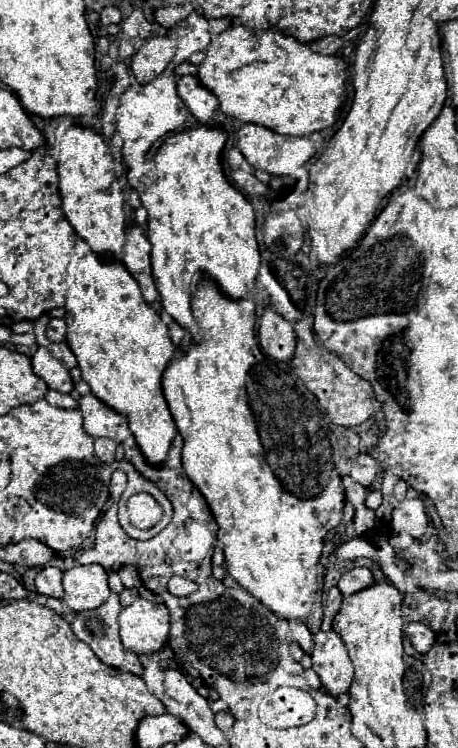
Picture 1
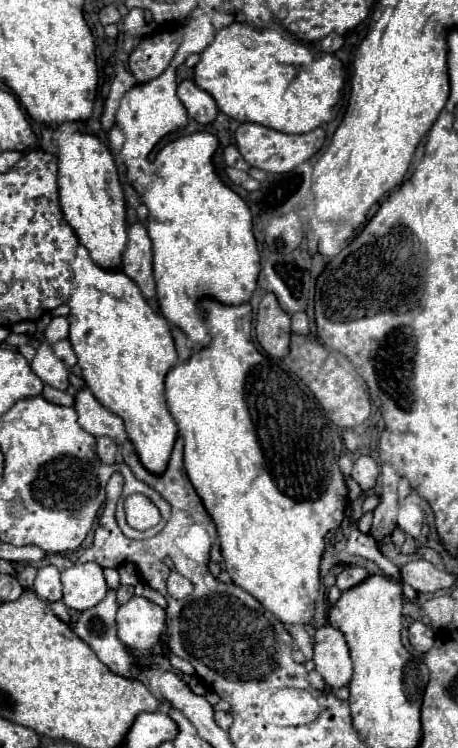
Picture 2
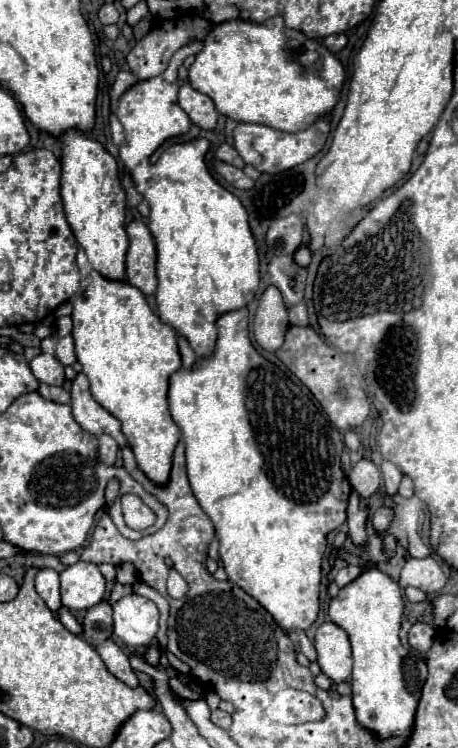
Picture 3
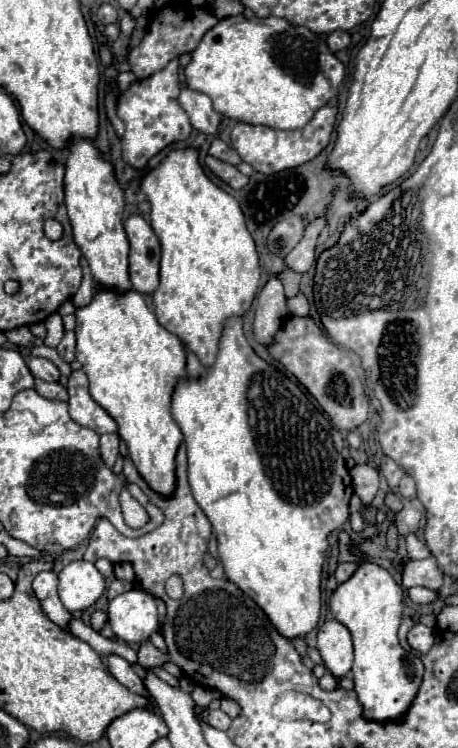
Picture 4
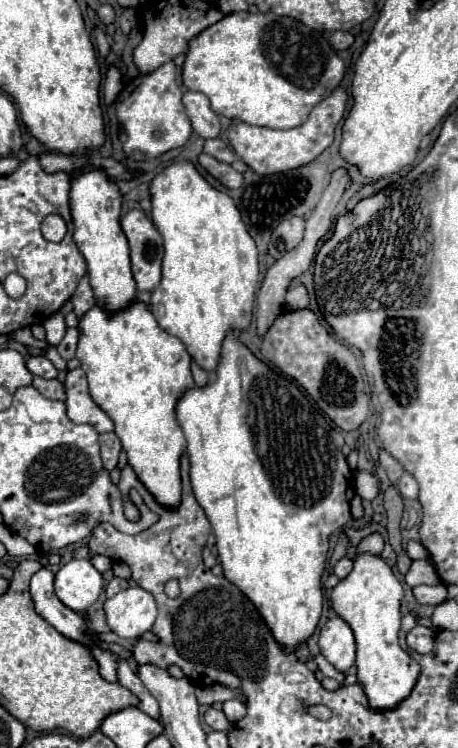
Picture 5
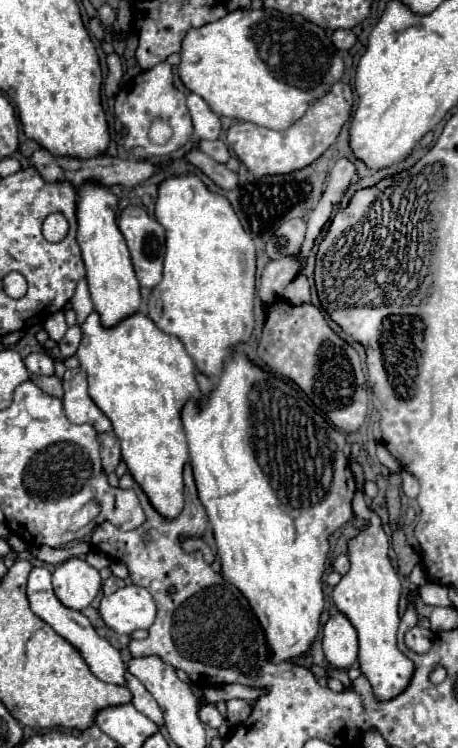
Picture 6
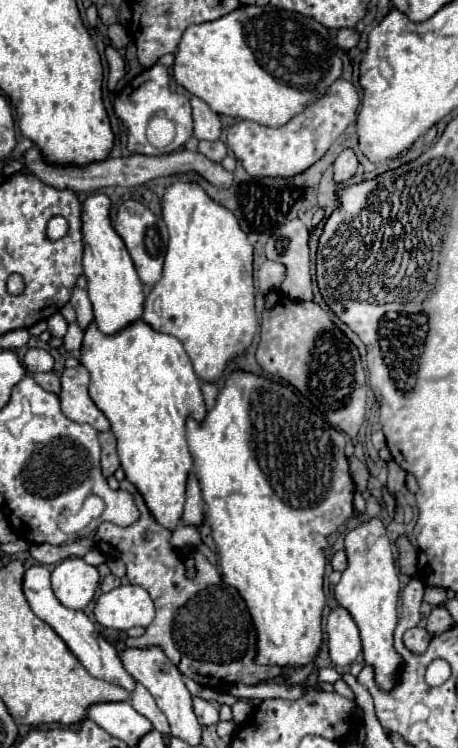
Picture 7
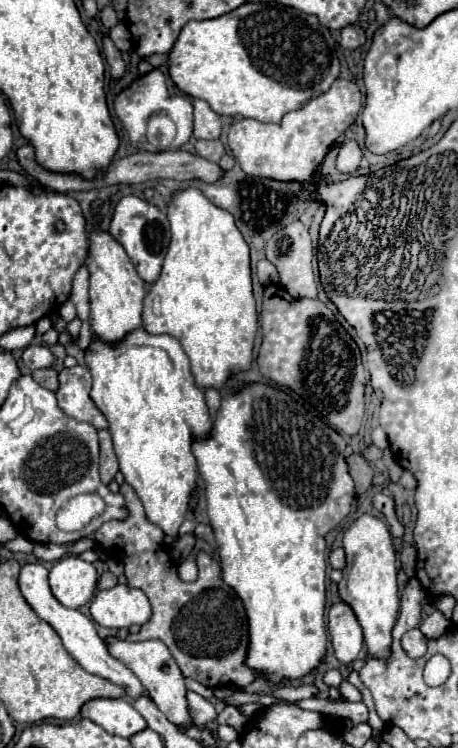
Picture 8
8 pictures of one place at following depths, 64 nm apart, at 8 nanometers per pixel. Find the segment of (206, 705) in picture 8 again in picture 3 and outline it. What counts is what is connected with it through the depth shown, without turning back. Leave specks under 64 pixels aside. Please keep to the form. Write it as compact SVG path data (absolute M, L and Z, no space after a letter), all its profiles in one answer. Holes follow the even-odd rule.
M212 710L212 722L216 726L220 726L222 730L228 730L230 724L232 724L232 716L226 714L226 712L222 712L222 710Z

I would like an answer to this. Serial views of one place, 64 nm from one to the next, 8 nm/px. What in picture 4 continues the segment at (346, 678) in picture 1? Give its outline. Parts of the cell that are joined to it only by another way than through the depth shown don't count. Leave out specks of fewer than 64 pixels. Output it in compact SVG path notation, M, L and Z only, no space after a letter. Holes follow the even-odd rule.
M326 620L318 630L318 650L326 670L334 678L342 678L352 670L354 646L350 630L338 620Z

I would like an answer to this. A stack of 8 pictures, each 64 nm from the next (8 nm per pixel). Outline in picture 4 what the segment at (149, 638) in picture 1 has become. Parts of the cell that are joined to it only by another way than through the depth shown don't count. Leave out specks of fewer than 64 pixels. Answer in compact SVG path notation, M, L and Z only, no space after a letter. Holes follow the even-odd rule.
M132 588L110 600L108 622L118 638L140 644L158 630L156 602L148 592Z

